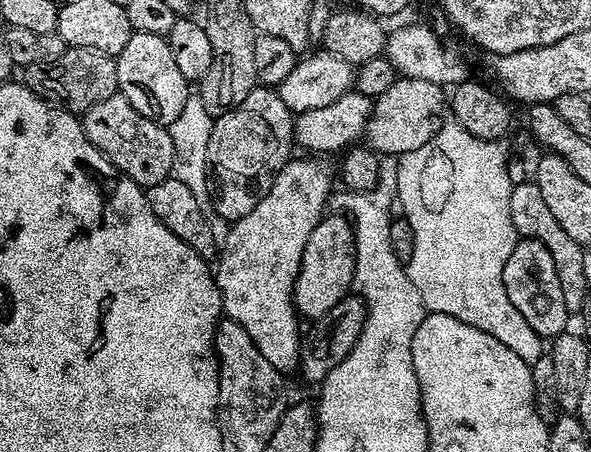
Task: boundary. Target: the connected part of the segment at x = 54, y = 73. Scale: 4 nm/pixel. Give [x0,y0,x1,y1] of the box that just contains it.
[26,47,118,114]

